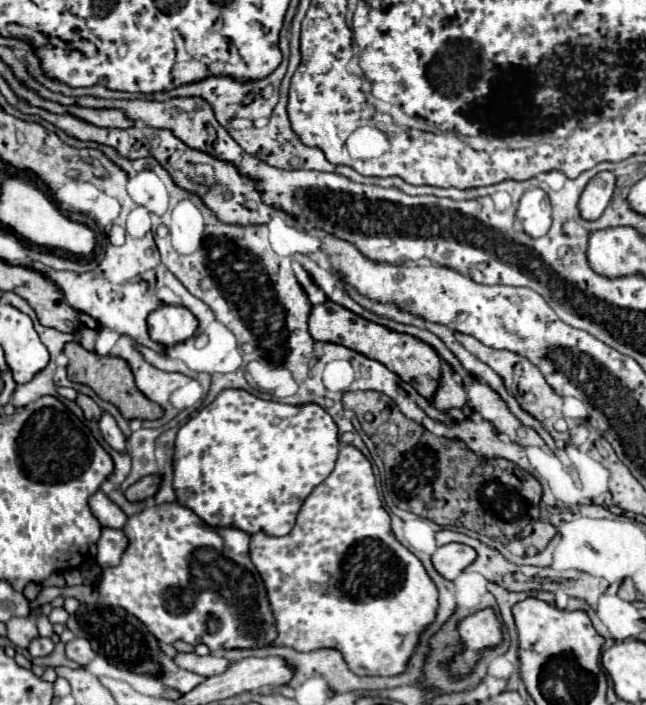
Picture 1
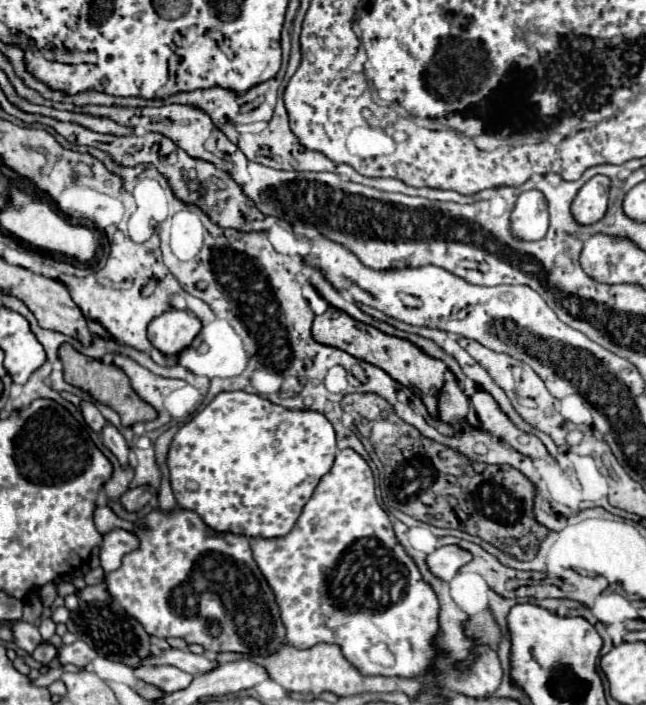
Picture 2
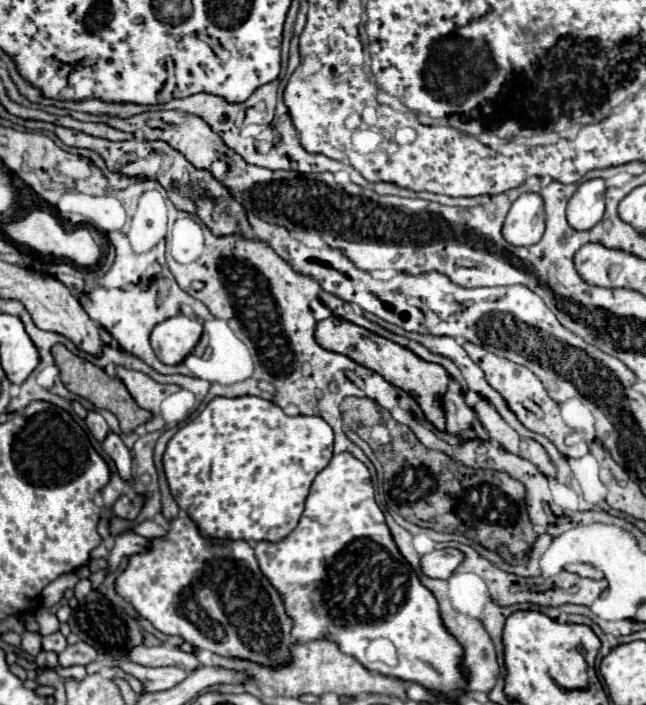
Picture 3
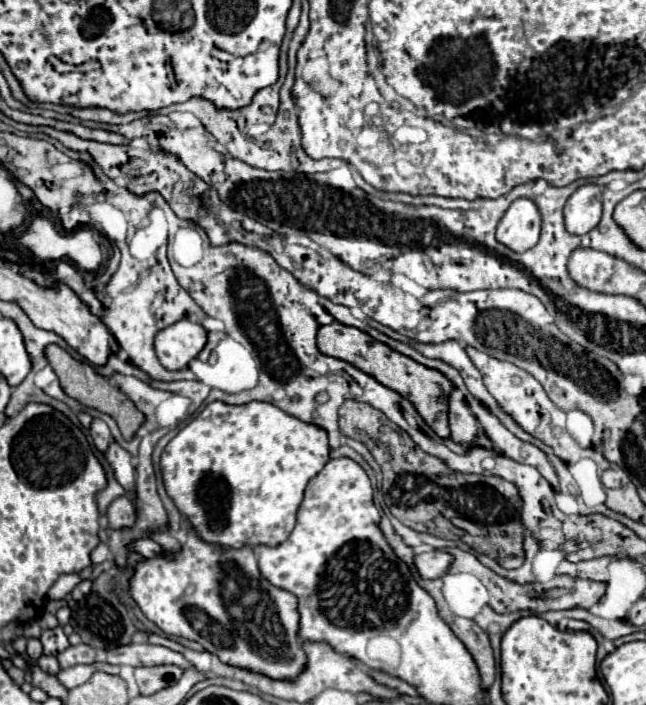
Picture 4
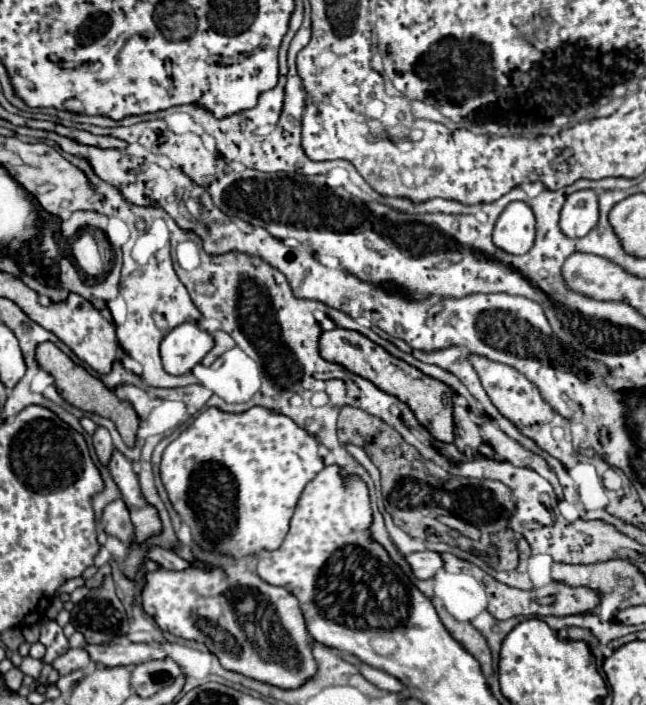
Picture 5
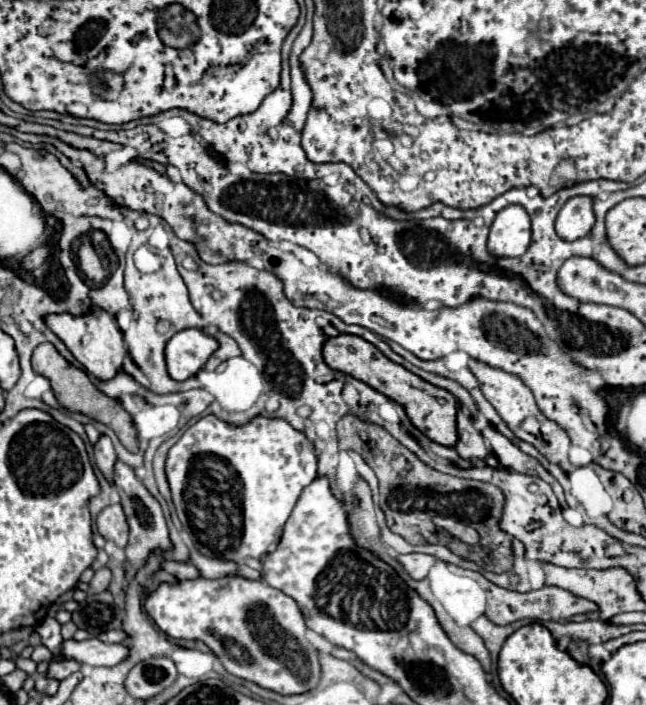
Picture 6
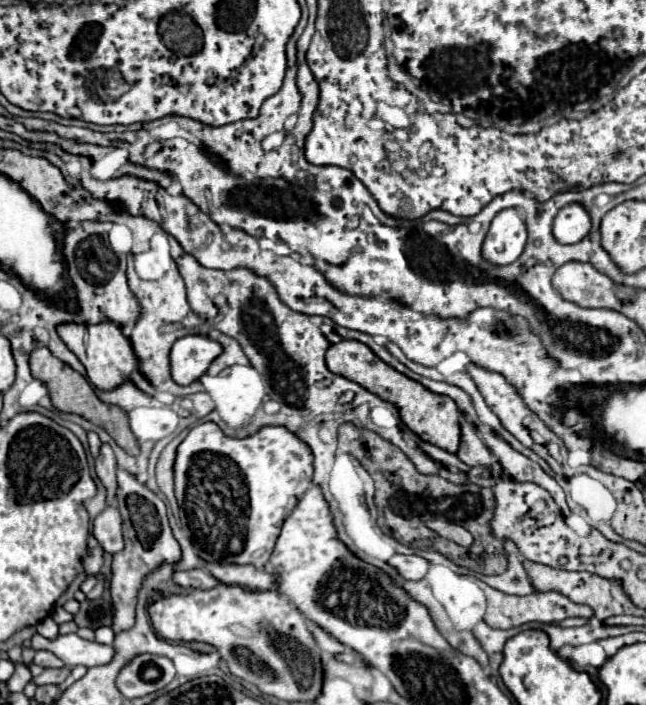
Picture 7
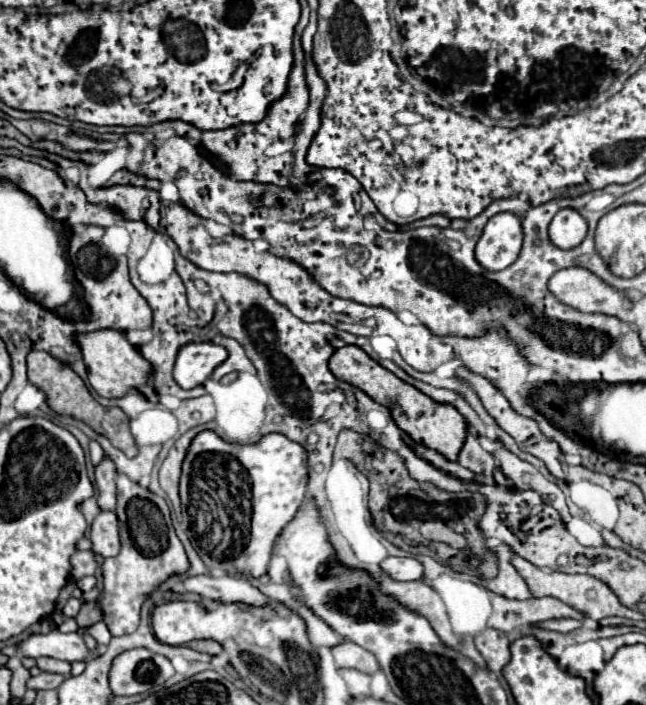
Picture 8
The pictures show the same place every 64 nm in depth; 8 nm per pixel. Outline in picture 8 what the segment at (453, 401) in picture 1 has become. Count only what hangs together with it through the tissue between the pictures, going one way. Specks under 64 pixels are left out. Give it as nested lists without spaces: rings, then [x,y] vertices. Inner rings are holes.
[[[472,434],[466,436],[464,446],[462,446],[460,454],[458,454],[458,462],[460,462],[464,468],[468,468],[468,470],[472,470],[472,472],[476,472],[476,474],[492,474],[492,470],[494,470],[494,466],[496,466],[494,456],[492,456],[490,452],[486,452],[486,450],[478,444],[478,438],[472,436]]]

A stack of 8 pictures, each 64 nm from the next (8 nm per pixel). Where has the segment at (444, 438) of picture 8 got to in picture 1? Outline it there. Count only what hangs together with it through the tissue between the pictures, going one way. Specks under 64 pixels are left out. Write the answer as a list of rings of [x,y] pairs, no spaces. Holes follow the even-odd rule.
[[[332,300],[312,306],[310,318],[308,318],[308,332],[312,334],[314,340],[344,344],[368,358],[382,362],[392,372],[396,372],[402,380],[412,380],[414,388],[426,398],[432,398],[436,392],[436,386],[440,380],[440,356],[436,354],[436,350],[430,344],[426,344],[410,334],[394,332],[386,326],[380,326],[362,316],[356,316],[354,312],[348,312],[344,306],[332,302]]]

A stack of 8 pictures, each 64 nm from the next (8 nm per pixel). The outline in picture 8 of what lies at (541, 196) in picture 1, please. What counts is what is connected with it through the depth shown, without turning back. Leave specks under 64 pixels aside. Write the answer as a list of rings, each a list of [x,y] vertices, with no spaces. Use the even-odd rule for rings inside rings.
[[[500,212],[492,216],[484,228],[476,246],[476,260],[486,270],[504,270],[518,258],[522,238],[520,218],[512,212]]]

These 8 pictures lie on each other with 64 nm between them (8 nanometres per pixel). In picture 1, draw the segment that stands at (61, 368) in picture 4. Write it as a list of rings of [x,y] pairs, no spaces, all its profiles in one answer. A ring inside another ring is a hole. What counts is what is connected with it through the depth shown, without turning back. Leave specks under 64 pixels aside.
[[[68,342],[64,346],[64,354],[68,356],[68,378],[74,380],[74,382],[88,384],[102,400],[108,400],[114,406],[118,406],[118,410],[122,412],[124,418],[128,418],[128,420],[132,420],[132,418],[140,418],[140,420],[158,420],[158,418],[162,418],[164,408],[158,406],[152,400],[148,400],[136,388],[134,374],[132,374],[126,360],[116,358],[116,356],[100,356],[96,352],[90,352],[90,350],[82,348],[78,342]]]

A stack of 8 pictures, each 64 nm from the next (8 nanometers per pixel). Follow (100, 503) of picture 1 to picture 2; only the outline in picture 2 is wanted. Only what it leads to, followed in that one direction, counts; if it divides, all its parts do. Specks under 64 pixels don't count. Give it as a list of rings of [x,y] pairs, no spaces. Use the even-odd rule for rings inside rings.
[[[96,506],[94,522],[96,522],[96,528],[100,530],[100,534],[106,534],[106,532],[110,532],[114,528],[132,530],[132,522],[126,522],[122,518],[118,518],[116,512],[110,506]]]

